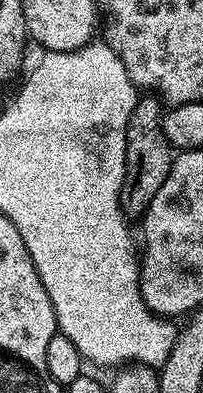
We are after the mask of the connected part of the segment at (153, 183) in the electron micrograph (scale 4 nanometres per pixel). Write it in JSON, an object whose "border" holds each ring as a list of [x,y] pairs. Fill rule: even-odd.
{"border":[[[143,95],[131,112],[130,120],[127,122],[126,128],[126,162],[124,163],[123,184],[120,191],[120,211],[125,219],[136,220],[141,219],[145,210],[150,206],[150,202],[154,200],[155,194],[162,188],[162,183],[166,182],[166,176],[172,169],[174,154],[172,147],[161,130],[161,122],[163,120],[163,109],[161,101],[153,95]]]}

